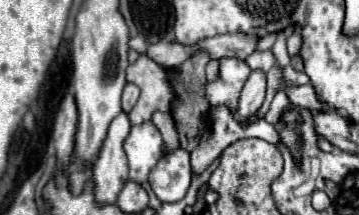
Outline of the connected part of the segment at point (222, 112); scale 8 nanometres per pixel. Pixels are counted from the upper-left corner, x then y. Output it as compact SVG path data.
M225 106L211 108L209 112L209 124L201 136L199 146L191 154L191 170L193 174L203 174L215 158L221 156L221 152L241 140L241 138L261 138L271 144L279 142L279 134L269 124L253 124L253 126L239 126L239 122L231 116L231 112Z

